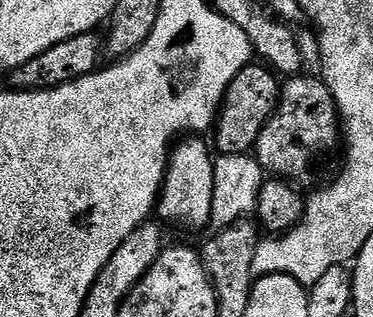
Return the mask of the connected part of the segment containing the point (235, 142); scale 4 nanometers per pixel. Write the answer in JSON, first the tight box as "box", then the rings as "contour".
{"box":[215,62,281,155],"contour":[[[261,62],[248,64],[240,74],[227,86],[227,94],[217,113],[215,133],[217,132],[216,151],[220,155],[243,155],[252,153],[257,146],[257,139],[267,126],[271,114],[277,109],[277,100],[281,96],[279,76],[274,69]]]}

